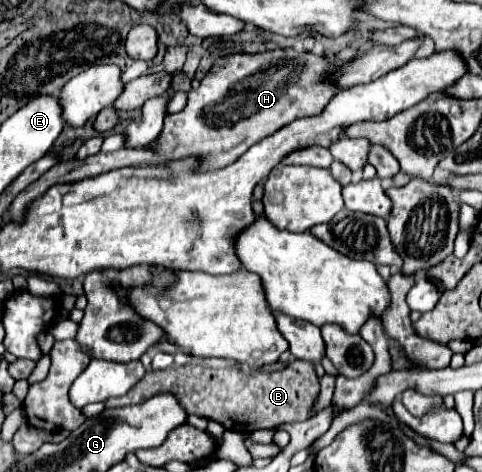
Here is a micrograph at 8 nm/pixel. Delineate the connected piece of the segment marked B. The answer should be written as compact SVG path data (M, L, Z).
M292 361L286 369L282 371L256 371L254 375L246 375L236 367L226 367L226 369L210 369L202 365L186 365L186 367L168 367L164 371L148 371L142 381L166 381L166 391L172 389L172 393L178 395L178 403L182 403L188 413L222 413L218 421L222 425L236 425L236 427L252 427L254 429L276 429L284 423L296 423L296 421L306 421L312 415L314 403L318 399L320 383L318 375L312 367L312 363L306 361Z

